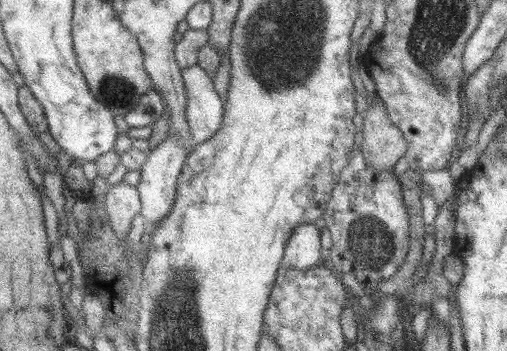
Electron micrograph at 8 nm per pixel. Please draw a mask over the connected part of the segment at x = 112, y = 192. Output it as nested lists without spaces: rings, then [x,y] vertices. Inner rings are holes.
[[[120,182],[109,187],[105,203],[113,229],[120,238],[124,238],[143,209],[141,192],[137,186]]]

